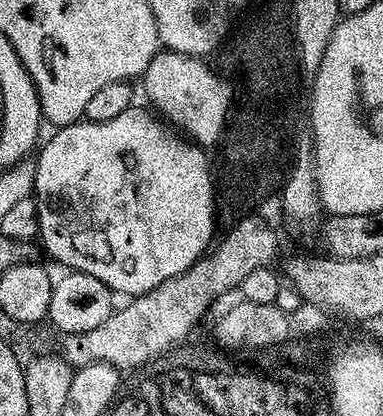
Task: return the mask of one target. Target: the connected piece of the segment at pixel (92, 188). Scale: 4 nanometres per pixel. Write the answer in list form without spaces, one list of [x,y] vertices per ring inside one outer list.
[[[131,106],[128,110],[124,110],[124,114],[116,114],[116,118],[108,118],[108,122],[92,122],[91,120],[83,119],[76,124],[61,125],[57,130],[51,131],[54,133],[51,134],[50,141],[46,145],[43,143],[37,149],[36,157],[38,156],[38,160],[35,159],[33,161],[33,195],[38,202],[37,239],[39,241],[42,240],[43,250],[56,263],[63,264],[63,269],[92,274],[92,278],[100,278],[100,282],[104,282],[109,286],[111,292],[115,294],[123,292],[126,298],[142,296],[145,292],[151,292],[164,281],[180,275],[184,270],[188,270],[197,260],[202,259],[204,253],[211,247],[212,241],[215,239],[216,197],[214,194],[212,168],[208,160],[206,164],[206,156],[202,153],[205,151],[189,139],[183,138],[173,127],[163,123],[153,111],[147,110],[145,107],[143,107],[144,109],[138,107]]]

